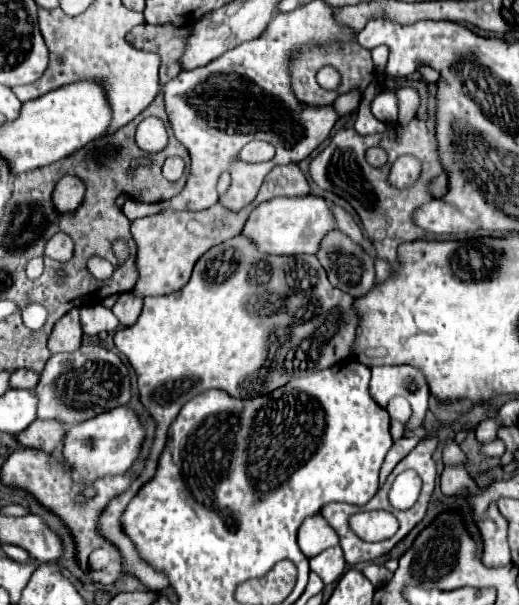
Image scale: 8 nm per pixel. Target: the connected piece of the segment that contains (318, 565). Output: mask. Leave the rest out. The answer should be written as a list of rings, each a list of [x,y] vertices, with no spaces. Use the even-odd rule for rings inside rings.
[[[334,546],[334,548],[328,548],[322,554],[310,558],[310,568],[322,578],[324,584],[332,584],[334,582],[332,574],[344,574],[344,568],[346,568],[342,548]]]

